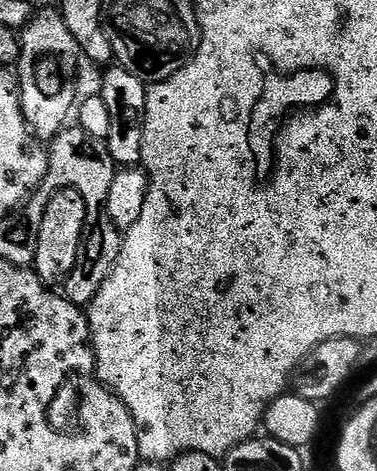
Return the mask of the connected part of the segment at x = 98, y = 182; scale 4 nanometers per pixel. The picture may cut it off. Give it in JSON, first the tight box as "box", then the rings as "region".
{"box":[41,126,123,306],"region":[[[78,126],[64,127],[63,131],[50,141],[47,158],[47,177],[41,185],[44,193],[60,192],[63,188],[72,188],[85,198],[87,207],[87,225],[83,231],[83,243],[79,245],[79,257],[75,269],[65,277],[65,295],[67,299],[80,306],[90,305],[97,290],[109,278],[117,258],[121,254],[123,236],[119,229],[111,225],[107,216],[107,199],[109,186],[113,186],[113,178],[117,166],[109,154],[104,141],[85,134]]]}

